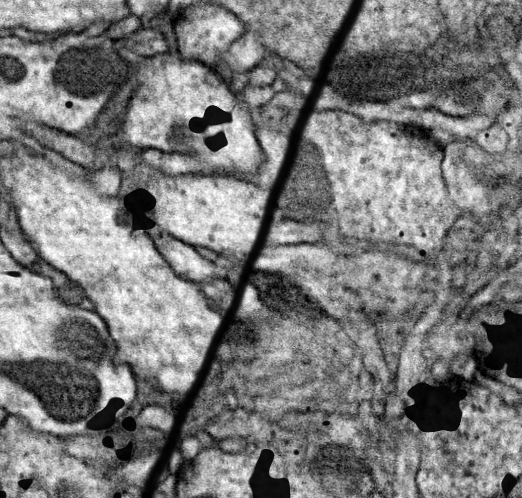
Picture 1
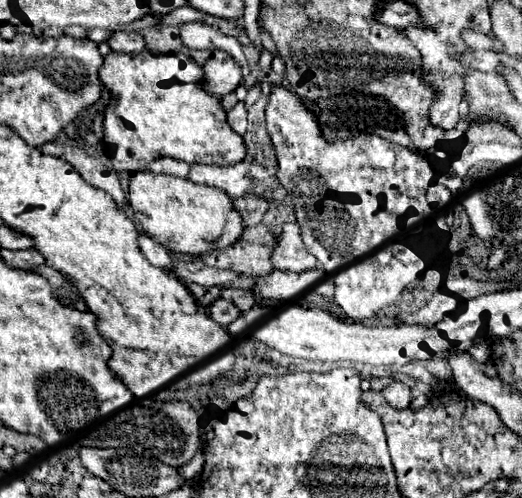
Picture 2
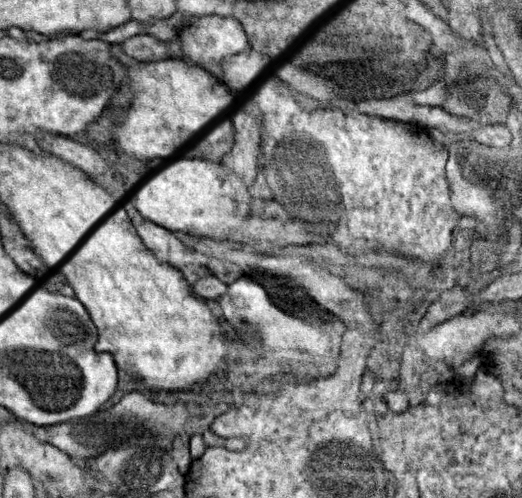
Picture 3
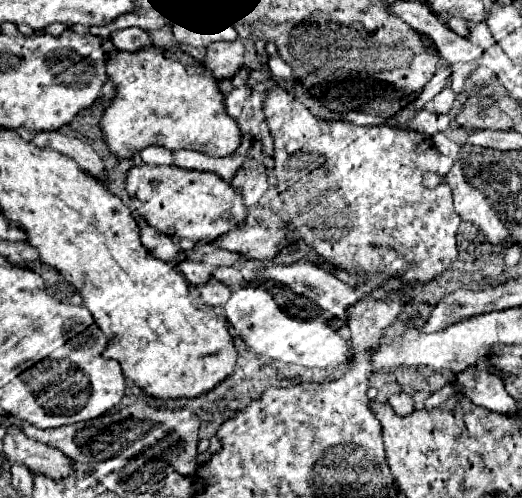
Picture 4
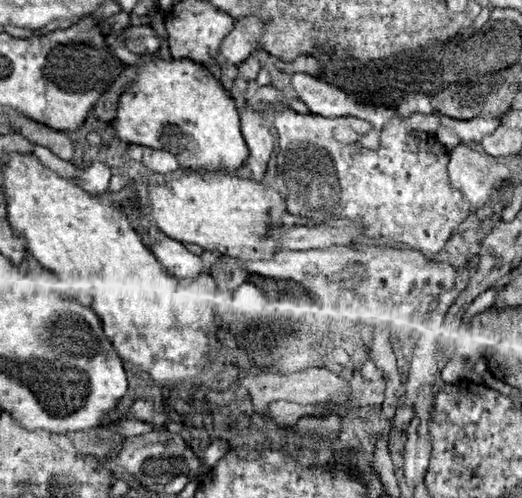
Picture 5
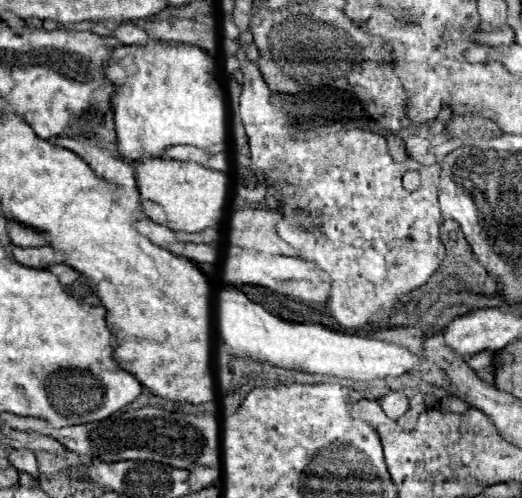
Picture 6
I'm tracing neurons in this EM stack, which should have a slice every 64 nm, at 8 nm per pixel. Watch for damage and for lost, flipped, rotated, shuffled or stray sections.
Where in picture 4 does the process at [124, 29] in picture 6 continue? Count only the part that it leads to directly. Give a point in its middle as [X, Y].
[126, 40]

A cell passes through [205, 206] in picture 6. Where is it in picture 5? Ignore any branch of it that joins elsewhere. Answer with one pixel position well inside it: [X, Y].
[230, 214]

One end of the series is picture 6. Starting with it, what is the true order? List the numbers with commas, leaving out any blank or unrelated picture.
6, 2, 4, 3, 1, 5

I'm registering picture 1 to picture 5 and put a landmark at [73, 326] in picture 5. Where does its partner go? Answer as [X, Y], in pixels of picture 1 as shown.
[78, 329]

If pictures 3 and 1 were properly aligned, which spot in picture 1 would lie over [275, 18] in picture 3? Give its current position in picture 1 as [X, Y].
[270, 8]

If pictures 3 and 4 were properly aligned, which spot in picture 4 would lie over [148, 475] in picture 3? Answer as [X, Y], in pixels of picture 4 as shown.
[154, 481]

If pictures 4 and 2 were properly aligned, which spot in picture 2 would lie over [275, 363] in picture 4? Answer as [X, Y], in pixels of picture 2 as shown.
[267, 348]

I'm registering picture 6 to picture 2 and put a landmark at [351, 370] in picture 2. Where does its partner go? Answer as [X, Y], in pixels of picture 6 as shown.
[345, 380]

